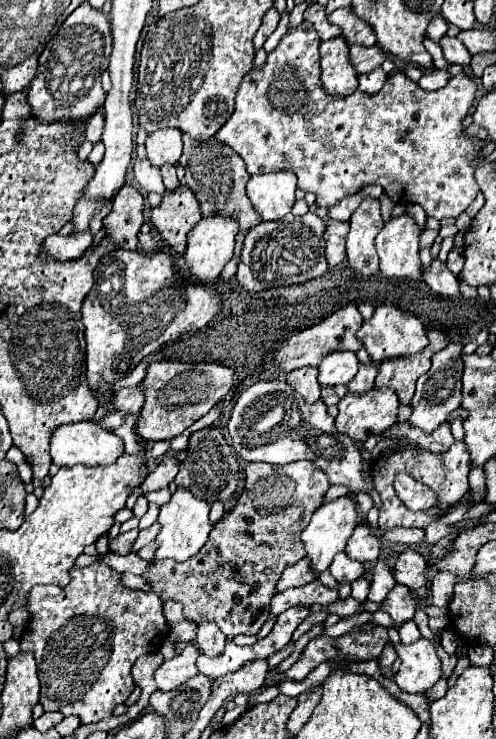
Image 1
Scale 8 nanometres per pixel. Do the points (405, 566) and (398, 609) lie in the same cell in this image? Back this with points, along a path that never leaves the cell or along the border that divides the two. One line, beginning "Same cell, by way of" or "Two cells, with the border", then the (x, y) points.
Two cells, with the border (397, 583), (404, 584), (404, 586), (409, 586), (410, 590), (413, 590), (413, 593), (419, 600)

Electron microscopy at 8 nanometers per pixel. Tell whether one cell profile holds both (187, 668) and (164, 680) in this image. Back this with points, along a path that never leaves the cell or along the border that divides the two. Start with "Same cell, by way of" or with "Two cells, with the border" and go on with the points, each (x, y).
Same cell, by way of (176, 678)

